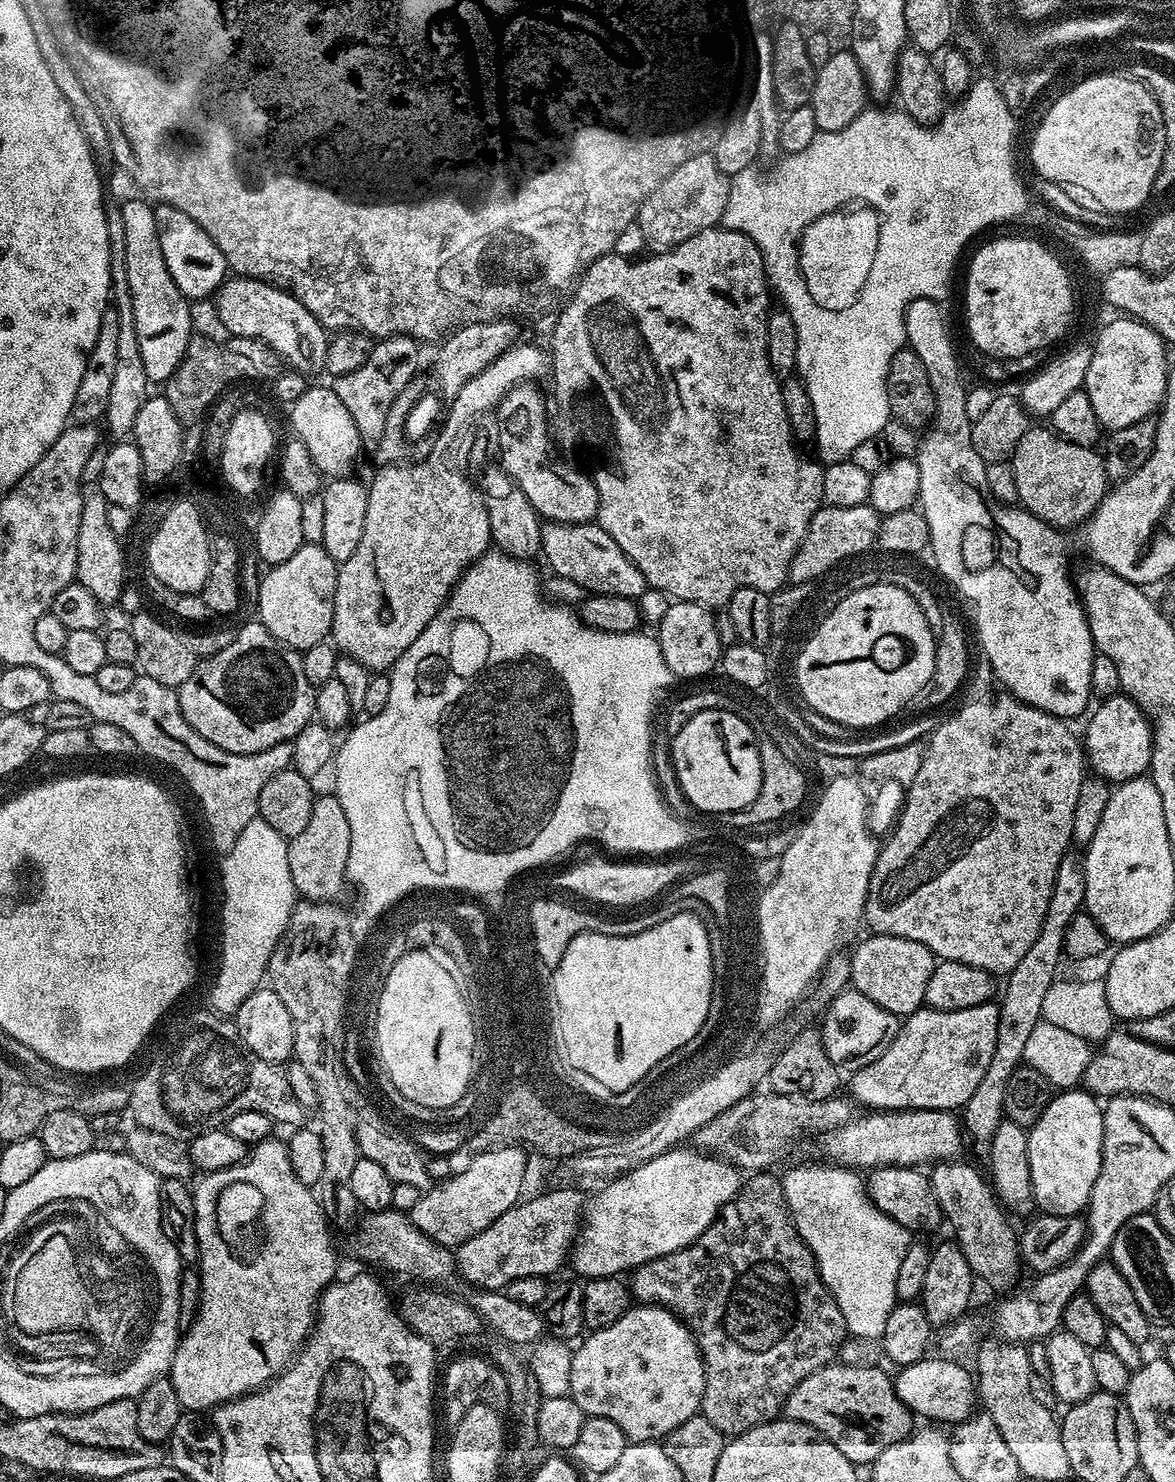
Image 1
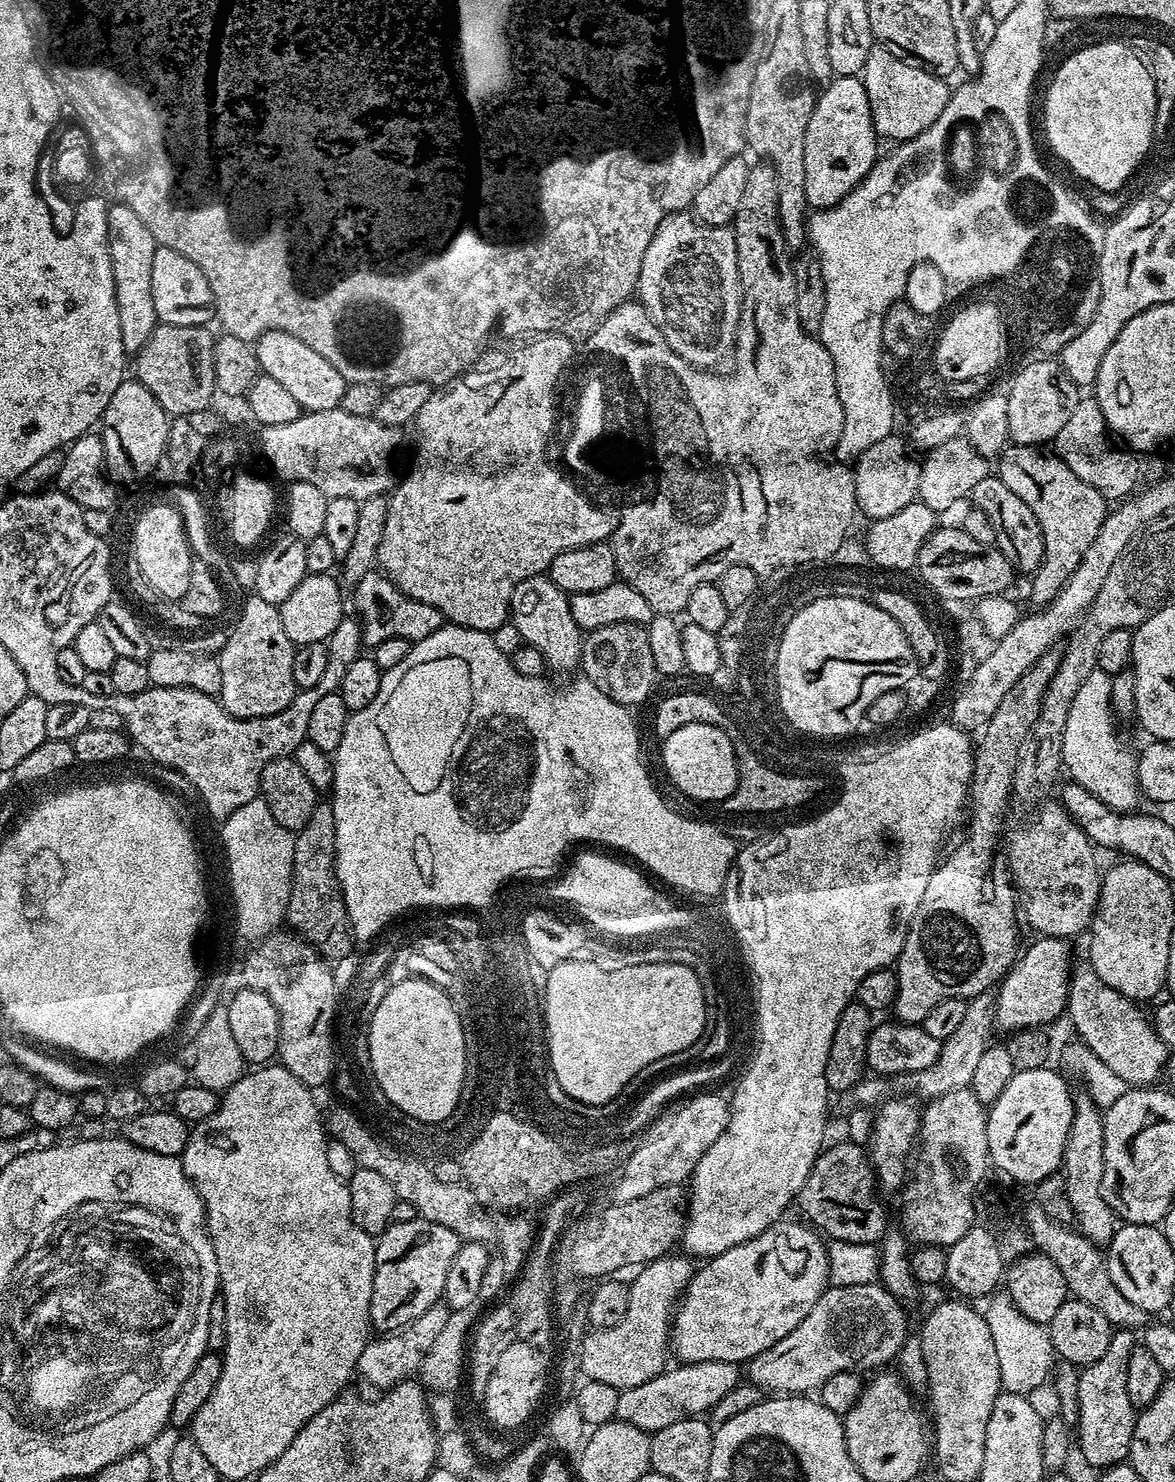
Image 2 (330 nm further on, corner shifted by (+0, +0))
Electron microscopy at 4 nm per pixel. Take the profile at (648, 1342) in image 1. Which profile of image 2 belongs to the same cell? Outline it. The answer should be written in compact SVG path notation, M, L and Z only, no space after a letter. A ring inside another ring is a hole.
M781 1218L753 1240L742 1242L722 1254L711 1257L695 1269L692 1280L684 1289L674 1308L674 1323L670 1329L670 1344L677 1361L693 1364L694 1362L734 1362L743 1365L752 1360L762 1350L770 1350L810 1310L814 1302L830 1287L830 1262L828 1244L817 1229L807 1223L799 1224L796 1220Z

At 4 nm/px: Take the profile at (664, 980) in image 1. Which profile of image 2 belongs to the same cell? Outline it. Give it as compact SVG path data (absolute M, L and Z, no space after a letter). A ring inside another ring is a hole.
M567 959L558 962L558 966L547 969L546 976L548 976L548 980L543 981L543 988L545 996L551 1001L554 1054L559 1058L561 1071L558 1086L562 1086L562 1090L566 1090L566 1094L570 1094L570 1098L574 1098L578 1102L586 1104L610 1102L643 1067L649 1066L652 1062L657 1062L658 1059L666 1059L670 1055L676 1055L690 1047L703 1034L704 1025L707 1022L707 1003L704 1000L702 986L690 966L666 961L654 962L653 965L627 966L623 967L622 970L602 970L601 967L594 966L591 962Z

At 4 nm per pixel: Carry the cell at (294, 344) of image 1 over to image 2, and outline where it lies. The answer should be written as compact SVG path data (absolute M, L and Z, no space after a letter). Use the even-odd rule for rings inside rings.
M264 332L254 341L254 347L261 373L277 380L296 399L304 412L334 410L340 407L346 381L330 362L326 362L326 358L322 358L322 354L310 350L306 342L294 338L294 334Z

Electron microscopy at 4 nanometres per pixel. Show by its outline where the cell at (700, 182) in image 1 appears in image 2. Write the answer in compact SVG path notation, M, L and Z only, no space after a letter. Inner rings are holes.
M688 210L667 216L646 246L638 300L674 354L695 368L719 369L719 364L733 355L740 325L742 289L735 231L702 224Z

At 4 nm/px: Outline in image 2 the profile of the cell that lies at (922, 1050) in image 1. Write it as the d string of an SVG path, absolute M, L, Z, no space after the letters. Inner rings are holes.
M1039 937L1019 955L1011 971L1002 979L996 990L996 1008L993 1012L995 1027L1005 1032L1048 1026L1067 1009L1071 969L1074 964L1071 944L1063 937Z

